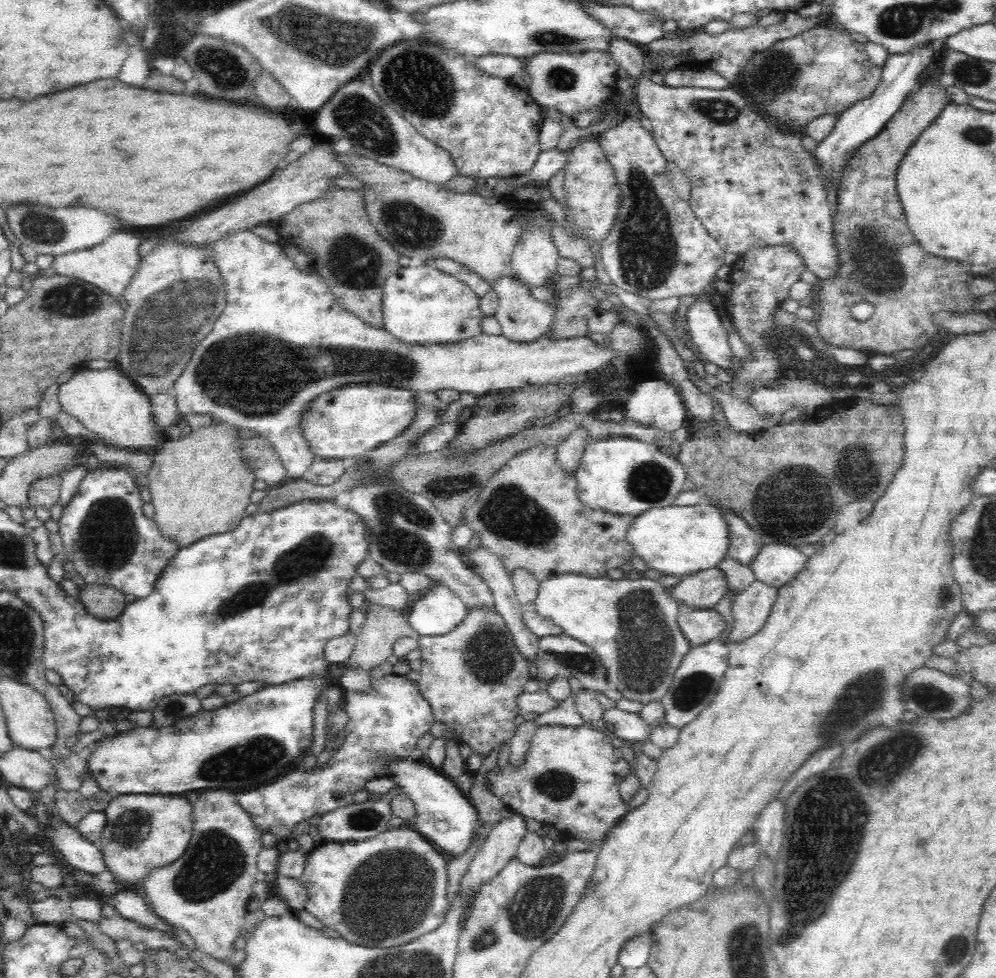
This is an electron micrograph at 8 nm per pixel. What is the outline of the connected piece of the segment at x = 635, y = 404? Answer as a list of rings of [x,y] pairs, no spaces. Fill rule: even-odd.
[[[647,379],[637,382],[625,416],[646,428],[673,433],[686,424],[686,407],[669,380]]]

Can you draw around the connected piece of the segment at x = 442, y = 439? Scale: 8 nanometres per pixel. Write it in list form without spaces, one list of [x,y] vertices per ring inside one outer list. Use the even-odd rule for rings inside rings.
[[[486,394],[476,398],[472,406],[462,406],[462,410],[458,412],[458,416],[454,420],[442,422],[433,429],[430,429],[427,433],[424,433],[424,436],[421,436],[415,444],[415,450],[420,453],[431,453],[450,446],[462,430],[463,424],[473,417],[473,410],[477,402],[488,395]]]

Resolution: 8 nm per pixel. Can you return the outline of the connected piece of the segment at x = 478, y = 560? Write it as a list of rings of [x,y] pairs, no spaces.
[[[482,545],[478,546],[476,552],[469,553],[466,550],[466,552],[463,553],[463,557],[466,563],[468,563],[468,565],[488,583],[488,587],[494,596],[499,616],[502,616],[502,619],[505,621],[506,627],[512,634],[515,645],[518,647],[518,651],[520,651],[524,657],[528,657],[528,663],[532,665],[532,678],[534,678],[533,673],[537,670],[535,666],[535,657],[538,651],[538,647],[536,647],[538,637],[532,635],[532,632],[529,632],[528,628],[524,625],[521,616],[522,606],[515,598],[515,591],[513,590],[513,582],[510,575],[506,573],[506,570],[502,567],[502,563],[494,556],[494,553],[488,552],[488,549],[482,547]]]

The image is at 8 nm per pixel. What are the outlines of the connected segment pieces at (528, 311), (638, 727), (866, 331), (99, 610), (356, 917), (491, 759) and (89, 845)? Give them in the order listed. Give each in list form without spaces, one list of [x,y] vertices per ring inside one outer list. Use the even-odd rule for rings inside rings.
[[[502,274],[491,284],[491,289],[497,294],[498,307],[494,318],[501,326],[502,335],[516,342],[532,342],[538,340],[548,330],[554,314],[554,302],[540,302],[530,295],[528,287],[512,275]]]
[[[617,707],[604,708],[602,720],[610,727],[612,736],[623,741],[643,742],[648,740],[651,734],[638,713],[622,711]]]
[[[928,79],[923,85],[919,85],[917,89],[908,95],[908,98],[904,101],[900,112],[898,112],[884,128],[880,135],[877,135],[874,140],[870,140],[868,143],[864,144],[856,156],[852,158],[847,164],[846,170],[844,170],[844,176],[842,176],[842,182],[840,182],[840,190],[837,192],[837,206],[835,210],[835,215],[833,216],[833,229],[834,236],[836,239],[836,249],[838,249],[838,257],[840,257],[839,271],[835,279],[831,281],[821,281],[816,285],[815,289],[815,300],[816,306],[814,307],[818,320],[816,320],[816,328],[820,332],[820,336],[826,341],[832,344],[832,346],[842,346],[842,348],[854,348],[854,350],[875,350],[879,354],[890,355],[896,350],[912,350],[917,347],[923,347],[923,345],[930,340],[934,334],[939,331],[936,329],[936,325],[932,323],[932,318],[934,318],[936,312],[947,310],[948,312],[968,312],[972,311],[972,304],[975,300],[975,296],[968,290],[966,283],[975,278],[976,276],[971,271],[971,266],[964,262],[958,262],[952,259],[944,259],[941,257],[936,257],[930,255],[922,249],[920,243],[916,242],[913,232],[909,229],[907,225],[907,220],[905,219],[905,212],[902,203],[899,199],[899,194],[897,191],[897,174],[898,168],[900,168],[900,163],[902,159],[907,156],[908,150],[916,144],[916,140],[922,135],[922,132],[928,128],[930,124],[939,116],[940,112],[950,104],[951,101],[943,88],[936,86],[936,79]],[[902,243],[902,248],[894,248],[894,245]],[[858,302],[870,302],[874,310],[871,316],[864,321],[859,321],[852,317],[852,312],[850,309],[852,306],[856,306]]]
[[[85,584],[80,588],[80,602],[100,620],[118,620],[126,608],[125,594],[108,585]]]
[[[398,827],[372,838],[350,842],[323,840],[307,853],[300,882],[308,893],[304,909],[326,928],[366,948],[392,948],[408,944],[438,928],[449,910],[448,858],[416,828]]]
[[[492,750],[486,758],[482,759],[480,768],[475,772],[470,794],[467,796],[478,813],[479,822],[483,822],[486,826],[494,828],[495,824],[502,818],[500,810],[506,806],[503,800],[494,796],[494,793],[487,791],[483,785],[489,772],[496,768],[497,753]]]
[[[55,807],[48,812],[48,816],[54,816],[49,820],[51,840],[70,866],[88,875],[100,877],[101,873],[107,869],[102,861],[102,853],[96,844],[86,840],[77,828],[71,827],[58,817]]]

